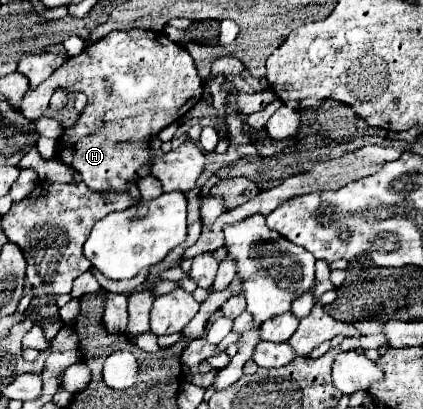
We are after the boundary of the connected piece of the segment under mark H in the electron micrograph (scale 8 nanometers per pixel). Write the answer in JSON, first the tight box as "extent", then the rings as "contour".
{"extent":[20,29,202,193],"contour":[[[146,29],[114,31],[102,37],[98,43],[84,47],[80,55],[66,59],[66,63],[58,67],[40,87],[28,89],[28,93],[22,99],[20,111],[24,115],[44,115],[44,111],[48,109],[48,101],[58,87],[82,91],[86,93],[88,101],[74,127],[62,131],[58,141],[64,141],[64,147],[62,143],[58,143],[56,159],[78,171],[86,187],[98,193],[128,191],[132,183],[138,183],[140,179],[138,169],[152,161],[152,149],[150,149],[152,137],[156,137],[164,127],[168,127],[170,123],[180,119],[188,109],[192,109],[202,95],[202,79],[188,51],[170,41],[162,31],[146,31]]]}

